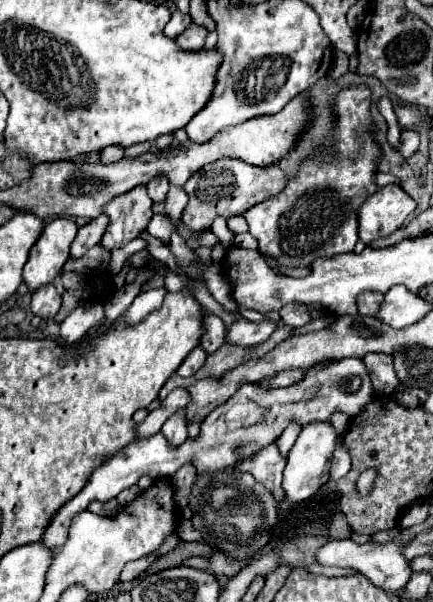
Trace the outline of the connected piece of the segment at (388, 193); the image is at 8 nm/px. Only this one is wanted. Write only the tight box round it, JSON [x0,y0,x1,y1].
[358,185,416,245]

